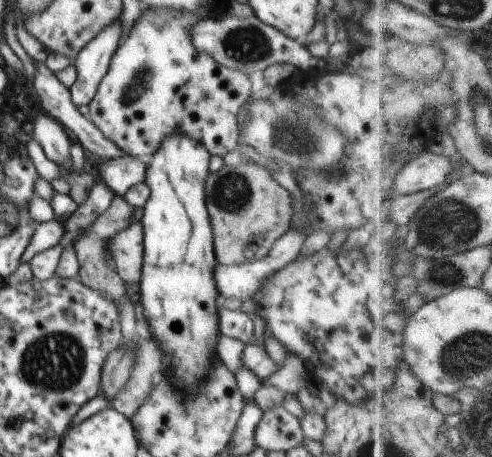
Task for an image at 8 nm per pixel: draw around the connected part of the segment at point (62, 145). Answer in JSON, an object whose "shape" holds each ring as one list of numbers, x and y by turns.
{"shape":[[38,112,33,124,33,139,38,141,48,159,57,165,70,161,72,142,64,128,46,113]]}

